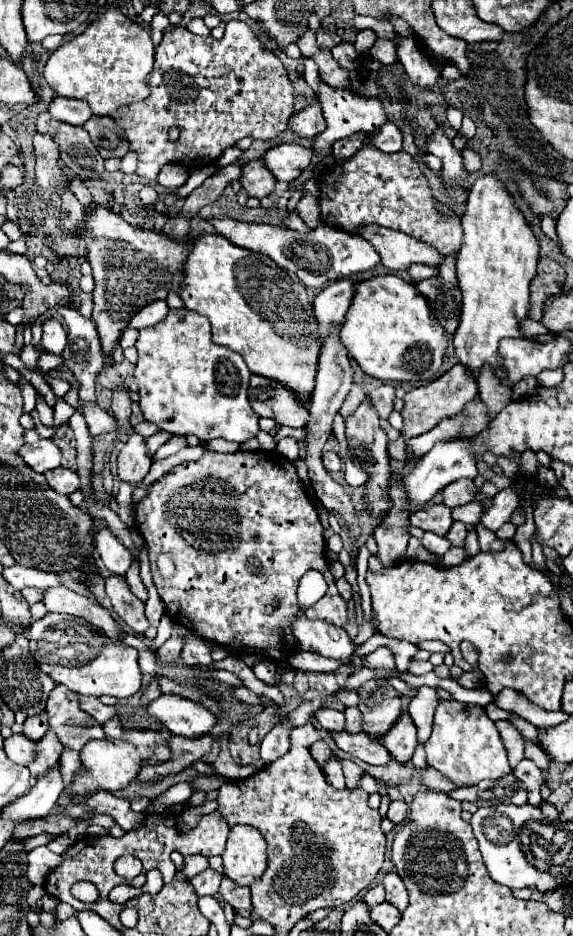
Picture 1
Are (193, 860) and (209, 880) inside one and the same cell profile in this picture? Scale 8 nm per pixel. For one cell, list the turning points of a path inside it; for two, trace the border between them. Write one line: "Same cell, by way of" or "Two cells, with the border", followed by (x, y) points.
Two cells, with the border (189, 880), (192, 880), (192, 877), (195, 877), (196, 875), (203, 873), (206, 869), (208, 869), (209, 866)

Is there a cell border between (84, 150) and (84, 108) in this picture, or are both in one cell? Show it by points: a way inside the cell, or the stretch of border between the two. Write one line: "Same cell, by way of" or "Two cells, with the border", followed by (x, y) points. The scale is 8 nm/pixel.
Two cells, with the border (49, 110), (50, 115), (53, 116), (54, 119), (59, 119), (65, 121), (66, 123), (71, 123), (72, 125), (83, 126)

